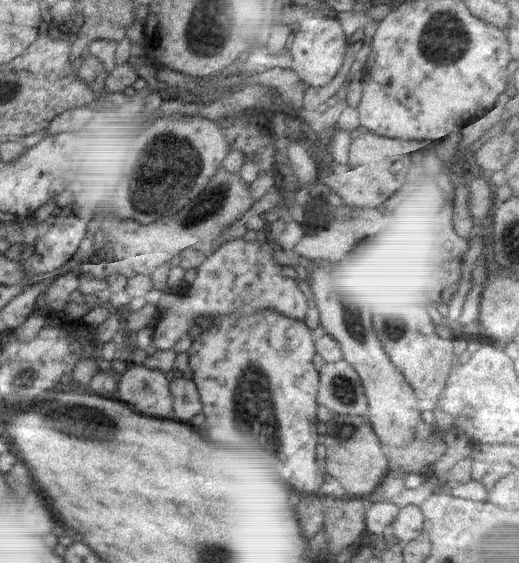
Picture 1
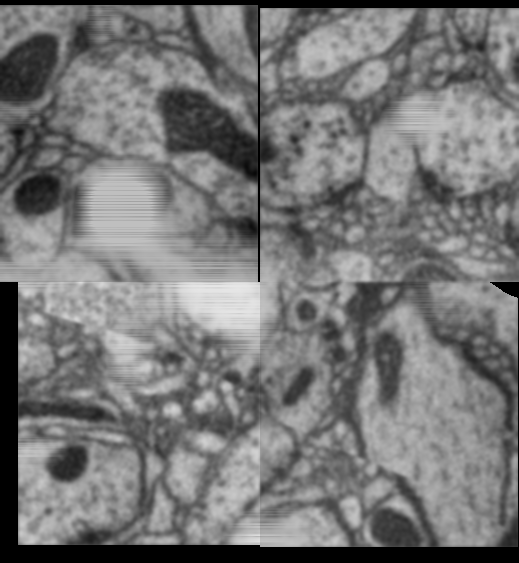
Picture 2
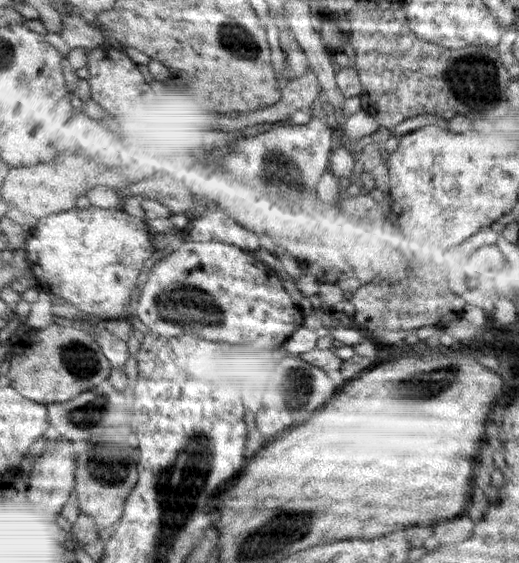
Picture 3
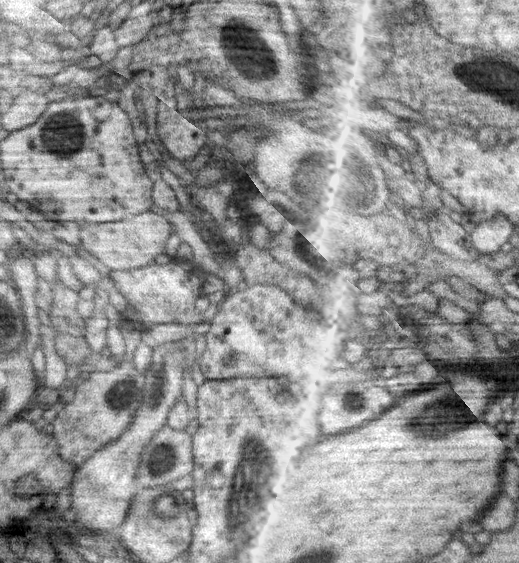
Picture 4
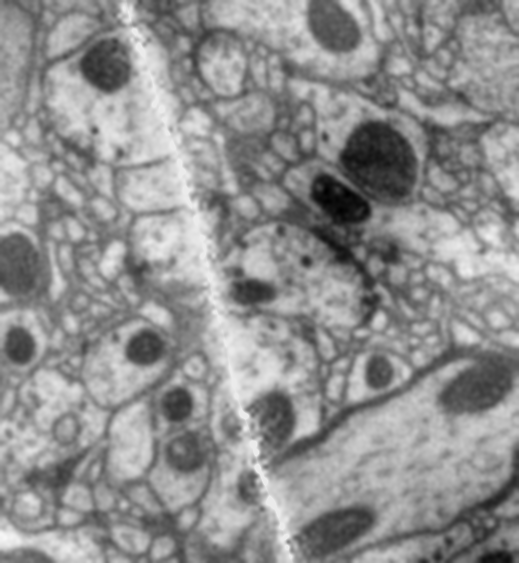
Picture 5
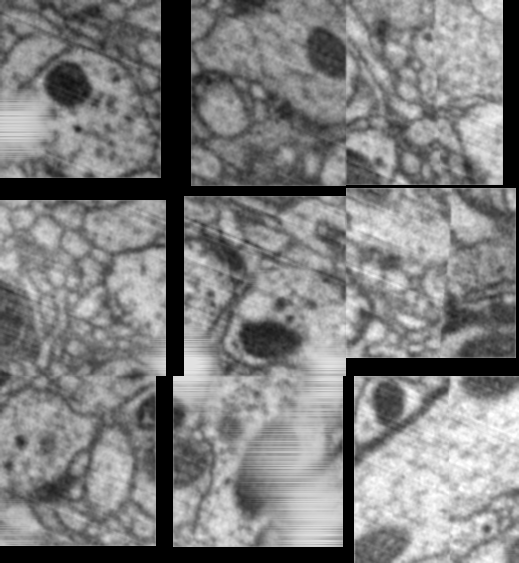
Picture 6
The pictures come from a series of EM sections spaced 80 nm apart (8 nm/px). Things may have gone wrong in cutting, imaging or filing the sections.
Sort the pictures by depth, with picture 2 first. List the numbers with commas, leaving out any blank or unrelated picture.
2, 3, 6, 5, 4, 1

